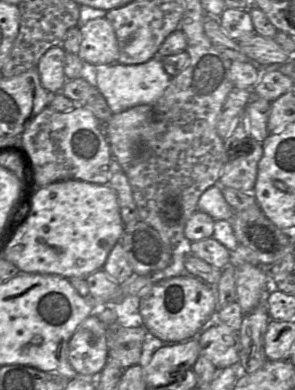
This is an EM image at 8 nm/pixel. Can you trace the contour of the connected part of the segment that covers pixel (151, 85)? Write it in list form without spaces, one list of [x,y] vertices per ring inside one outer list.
[[[158,57],[143,64],[122,65],[116,62],[97,67],[95,87],[103,95],[113,114],[121,113],[137,105],[154,105],[172,79],[164,70],[162,60]]]

